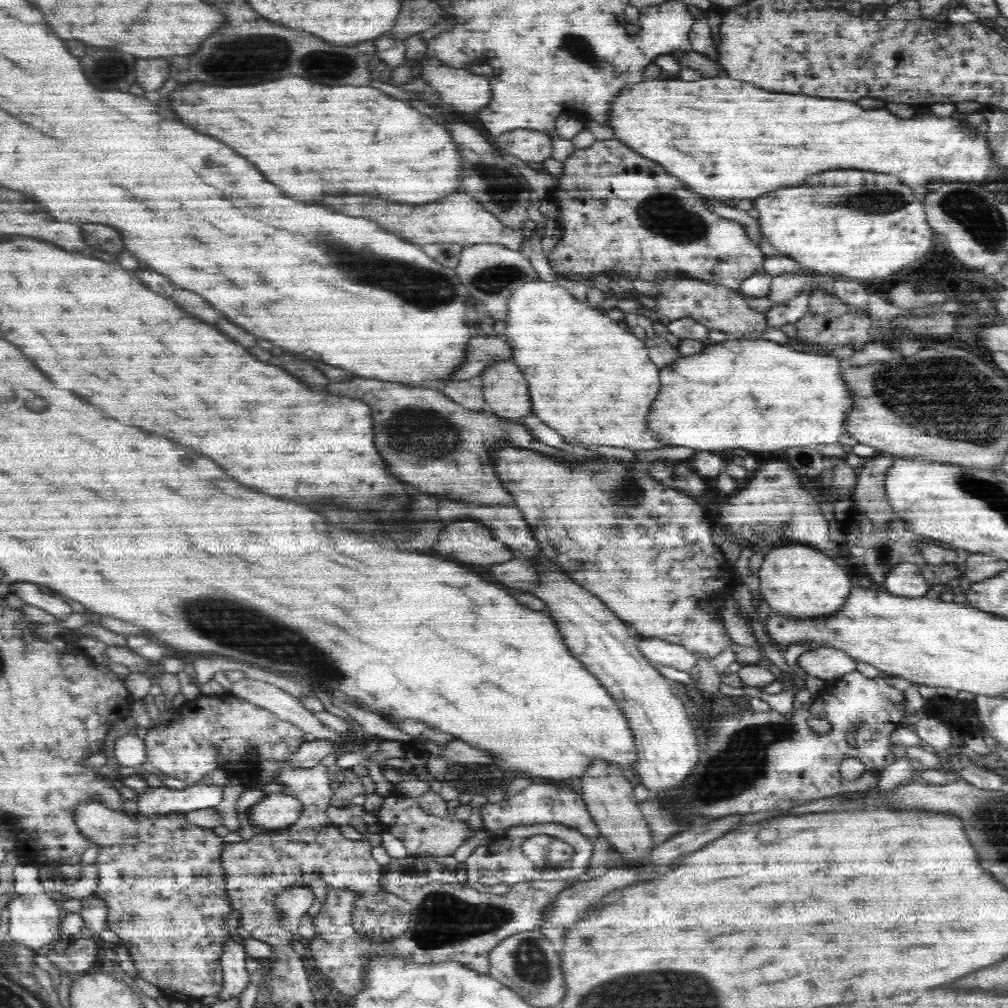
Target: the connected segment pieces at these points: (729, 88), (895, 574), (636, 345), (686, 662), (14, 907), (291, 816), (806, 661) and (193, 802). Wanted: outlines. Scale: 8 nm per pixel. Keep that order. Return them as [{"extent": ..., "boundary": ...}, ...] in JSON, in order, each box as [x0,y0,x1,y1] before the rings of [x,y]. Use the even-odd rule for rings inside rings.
[{"extent":[605,76,995,201],"boundary":[[[712,76],[712,78],[702,78],[702,80],[680,80],[680,78],[644,78],[638,82],[626,82],[616,96],[608,102],[608,118],[605,120],[605,126],[612,130],[612,136],[631,150],[637,156],[648,158],[648,161],[658,162],[662,164],[662,168],[680,178],[688,188],[694,188],[702,193],[708,199],[723,201],[726,199],[748,199],[754,200],[757,194],[765,190],[772,190],[772,186],[788,186],[788,182],[796,182],[796,178],[804,178],[804,174],[808,174],[808,170],[822,170],[824,166],[860,166],[864,170],[880,170],[880,172],[892,172],[896,176],[902,178],[904,184],[908,186],[920,186],[926,184],[932,176],[944,174],[946,178],[954,178],[954,180],[982,180],[986,174],[986,180],[994,180],[995,168],[989,160],[989,152],[985,145],[985,135],[980,136],[974,131],[972,126],[960,128],[960,118],[924,118],[924,120],[898,120],[896,116],[884,112],[884,110],[862,110],[862,106],[856,103],[844,102],[840,100],[818,98],[800,94],[780,94],[780,91],[768,92],[764,88],[758,88],[756,84],[750,82],[742,82],[742,80],[734,80],[734,78],[720,78],[720,76]]]},{"extent":[884,564,930,598],"boundary":[[[900,564],[890,574],[886,574],[884,588],[896,596],[908,596],[908,598],[925,597],[930,590],[925,578],[922,578],[913,564]]]},{"extent":[502,276,659,448],"boundary":[[[540,276],[516,285],[505,298],[504,336],[502,341],[506,342],[510,349],[509,358],[517,366],[521,377],[527,384],[529,396],[530,412],[536,415],[542,422],[554,428],[559,434],[564,436],[576,436],[584,442],[596,442],[596,444],[612,444],[612,446],[630,446],[630,448],[652,448],[656,446],[654,442],[648,442],[644,438],[644,430],[640,430],[640,414],[644,414],[644,406],[648,406],[648,398],[654,398],[659,388],[657,366],[654,366],[649,357],[648,350],[642,342],[642,335],[632,329],[624,329],[618,324],[614,324],[607,314],[592,306],[588,306],[584,300],[578,300],[564,284],[560,284],[561,279],[544,280]]]},{"extent":[639,637,694,672],"boundary":[[[640,637],[639,649],[653,664],[671,666],[682,672],[689,672],[693,666],[694,654],[679,644],[672,644],[658,637]]]},{"extent":[5,864,65,950],"boundary":[[[20,864],[17,868],[17,883],[14,892],[14,898],[8,899],[5,904],[6,912],[9,916],[9,934],[14,941],[22,942],[24,945],[38,950],[54,940],[54,936],[59,933],[61,919],[65,912],[61,902],[54,900],[46,891],[43,880],[38,874],[38,867],[28,864]]]},{"extent":[247,791,304,832],"boundary":[[[286,791],[276,792],[254,804],[247,818],[271,832],[294,825],[303,816],[304,808],[302,799]]]},{"extent":[797,650,857,681],"boundary":[[[810,650],[800,654],[797,660],[797,672],[810,674],[823,681],[854,672],[857,665],[856,662],[850,662],[850,658],[844,658],[844,654],[836,654],[836,650]]]},{"extent":[135,775,222,814],"boundary":[[[204,775],[195,783],[179,789],[146,785],[136,793],[135,804],[145,814],[164,814],[164,811],[192,812],[220,804],[222,795],[222,786],[216,784],[209,775]]]}]

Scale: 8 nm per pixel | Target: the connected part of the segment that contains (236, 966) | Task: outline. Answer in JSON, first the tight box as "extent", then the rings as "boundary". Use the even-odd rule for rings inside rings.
{"extent":[213,937,249,1000],"boundary":[[[226,937],[220,943],[220,956],[218,962],[223,972],[223,985],[214,995],[213,999],[228,1000],[238,997],[249,982],[249,975],[245,971],[247,955],[243,947],[234,942],[232,937]]]}

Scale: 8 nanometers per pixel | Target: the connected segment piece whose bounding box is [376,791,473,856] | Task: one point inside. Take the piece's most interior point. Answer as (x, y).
(424, 834)

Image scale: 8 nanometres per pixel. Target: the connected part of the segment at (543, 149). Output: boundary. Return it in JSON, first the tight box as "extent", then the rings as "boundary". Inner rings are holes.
{"extent":[492,129,551,162],"boundary":[[[516,129],[494,135],[492,142],[502,152],[508,152],[523,161],[541,162],[551,156],[551,139],[539,131]]]}

